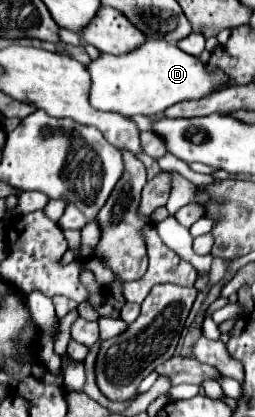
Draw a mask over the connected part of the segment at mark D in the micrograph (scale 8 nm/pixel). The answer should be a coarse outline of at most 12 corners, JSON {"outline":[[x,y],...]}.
{"outline":[[156,38],[86,66],[90,104],[160,114],[228,80]]}

